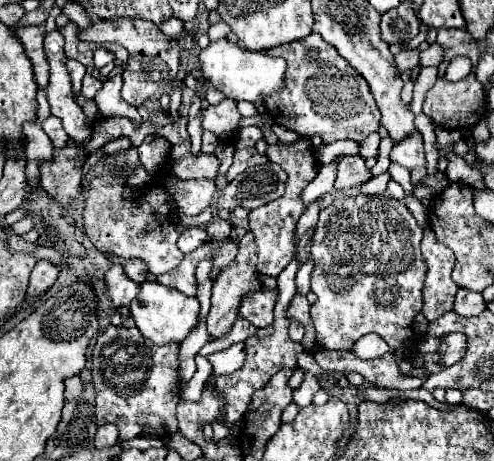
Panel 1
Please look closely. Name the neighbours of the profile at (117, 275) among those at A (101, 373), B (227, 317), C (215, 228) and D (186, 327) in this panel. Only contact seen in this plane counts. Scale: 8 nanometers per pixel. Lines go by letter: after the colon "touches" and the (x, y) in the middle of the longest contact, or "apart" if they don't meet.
A: apart
B: apart
C: apart
D: touches (136, 295)

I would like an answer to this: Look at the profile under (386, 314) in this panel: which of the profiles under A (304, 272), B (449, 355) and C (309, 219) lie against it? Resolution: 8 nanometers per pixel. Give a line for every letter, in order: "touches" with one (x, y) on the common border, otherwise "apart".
A: touches (313, 263)
B: touches (440, 354)
C: touches (317, 219)

